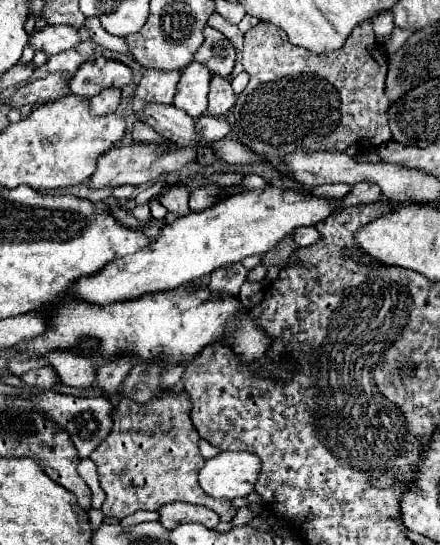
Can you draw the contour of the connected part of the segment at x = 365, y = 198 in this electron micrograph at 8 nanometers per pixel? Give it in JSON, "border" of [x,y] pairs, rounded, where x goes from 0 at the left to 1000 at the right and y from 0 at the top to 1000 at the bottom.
{"border":[[[825,336],[825,339],[807,339],[780,365],[775,372],[789,376],[834,376],[834,372],[852,372],[866,365],[866,347],[857,339],[843,336]]]}

